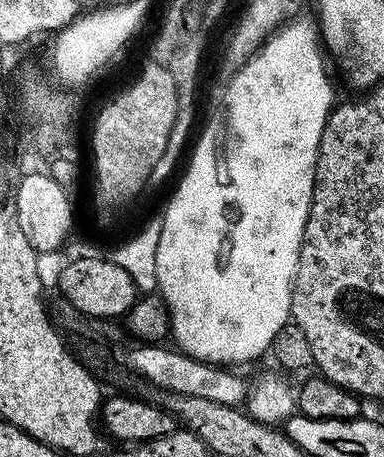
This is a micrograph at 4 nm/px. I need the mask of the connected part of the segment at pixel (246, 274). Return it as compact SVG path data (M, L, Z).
M304 17L292 18L283 23L274 34L268 36L247 64L230 76L231 84L223 95L223 111L219 111L203 127L199 140L195 143L195 152L191 155L191 164L187 172L179 179L167 208L161 211L163 228L157 244L156 285L158 294L167 306L171 317L170 338L175 338L174 346L183 354L200 359L203 363L216 365L239 365L251 363L258 355L266 356L271 350L273 337L291 319L291 286L299 264L299 250L303 244L303 234L307 224L307 214L311 208L311 198L315 188L315 166L321 145L321 133L327 124L327 116L336 102L335 91L331 88L331 79L327 76L327 63L323 60L324 48L321 46L319 28Z

